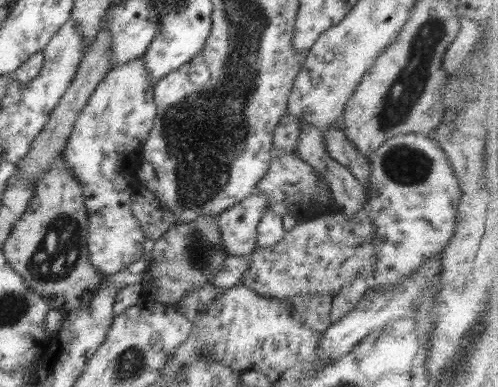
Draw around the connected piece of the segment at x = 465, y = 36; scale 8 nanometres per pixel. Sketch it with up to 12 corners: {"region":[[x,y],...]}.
{"region":[[459,18],[460,30],[446,49],[443,67],[453,73],[476,48],[481,32]]}

